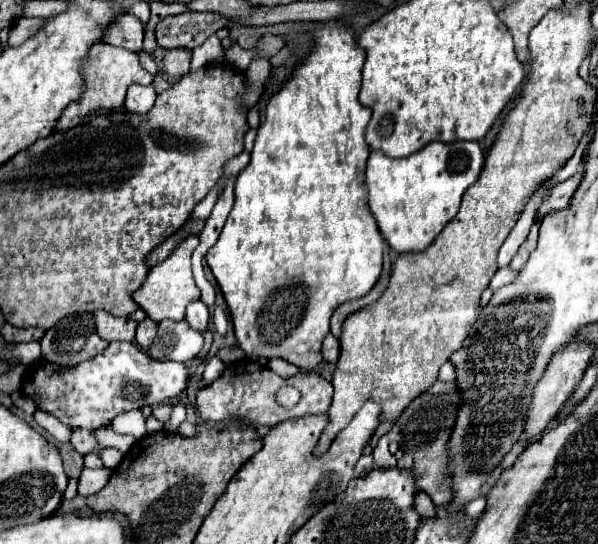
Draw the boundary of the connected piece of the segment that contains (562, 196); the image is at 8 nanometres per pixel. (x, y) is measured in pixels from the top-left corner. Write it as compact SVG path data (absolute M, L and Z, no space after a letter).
M571 177L571 179L565 181L565 183L557 183L557 185L551 189L549 199L539 207L537 217L543 217L543 215L547 215L549 211L555 211L555 209L565 209L565 207L569 205L569 201L571 201L571 197L573 197L579 181L581 181L581 177Z

